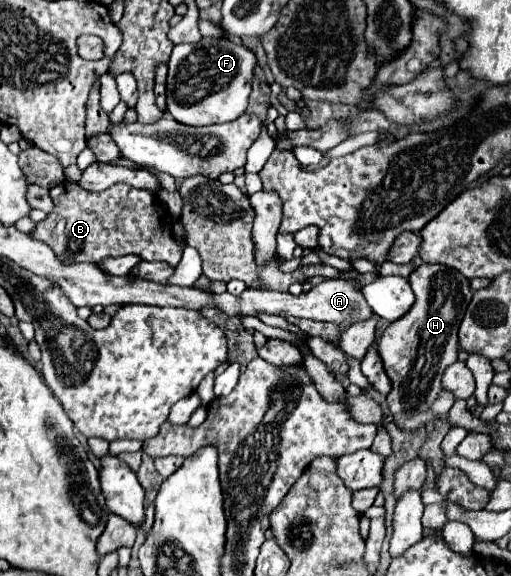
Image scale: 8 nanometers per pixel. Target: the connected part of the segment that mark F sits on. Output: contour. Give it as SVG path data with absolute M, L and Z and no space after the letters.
M202 37L198 43L176 45L168 61L166 111L184 125L212 125L238 119L252 91L256 53L228 37Z

